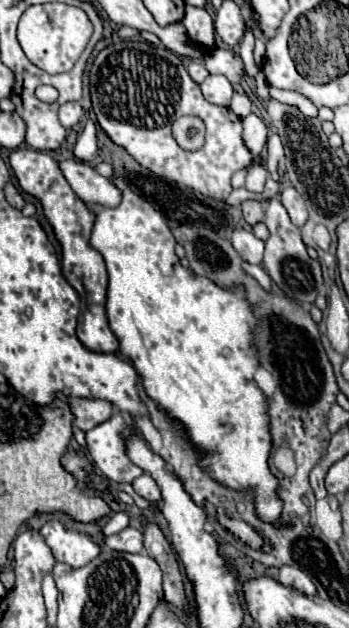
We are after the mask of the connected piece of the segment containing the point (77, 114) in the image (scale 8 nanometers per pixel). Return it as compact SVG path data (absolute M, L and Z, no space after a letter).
M66 102L66 104L62 104L60 110L58 110L58 118L60 118L60 124L62 124L64 128L72 128L72 126L78 124L80 118L82 118L82 108L80 108L80 104L78 104L78 102Z

